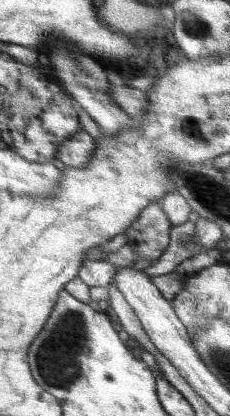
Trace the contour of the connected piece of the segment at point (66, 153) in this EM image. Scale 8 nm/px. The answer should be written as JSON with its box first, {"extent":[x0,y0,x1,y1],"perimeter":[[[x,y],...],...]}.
{"extent":[58,130,96,167],"perimeter":[[[85,130],[68,137],[58,149],[58,159],[65,165],[85,167],[96,148],[95,139]]]}

